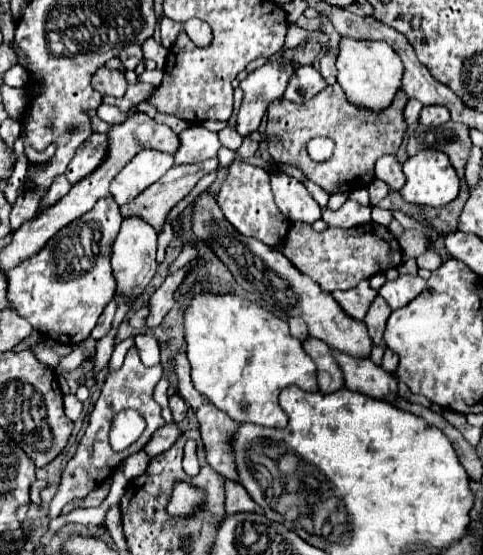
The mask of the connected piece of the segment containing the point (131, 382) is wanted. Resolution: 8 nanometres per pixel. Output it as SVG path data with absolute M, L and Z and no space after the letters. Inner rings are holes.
M132 346L132 348L126 352L126 360L124 360L122 368L116 370L116 372L110 372L110 374L106 376L106 384L104 384L102 394L100 394L100 398L98 398L98 402L96 402L92 414L90 414L88 428L86 428L86 432L84 432L84 436L82 436L82 440L80 440L80 444L78 444L78 450L76 450L74 458L66 464L64 472L62 472L62 480L60 480L58 492L56 492L56 496L52 498L50 503L48 512L49 520L57 517L58 514L60 514L60 510L62 510L70 500L74 500L74 498L84 498L92 488L100 486L100 484L114 472L114 468L120 464L120 460L124 460L124 458L128 458L130 454L142 450L144 440L148 440L148 436L152 436L152 434L164 424L164 418L162 418L162 414L160 414L160 406L158 406L158 402L154 402L154 396L152 396L154 386L158 384L160 378L162 378L162 366L160 366L160 364L158 364L158 366L152 366L152 368L144 366L144 364L140 362L138 348L136 348L136 346ZM126 408L132 408L132 410L138 410L138 412L140 412L140 416L146 420L146 430L142 432L142 436L140 436L132 446L128 446L126 450L114 454L114 450L112 450L112 446L110 446L110 440L108 440L108 432L110 432L114 414L118 414L120 410L126 410Z

